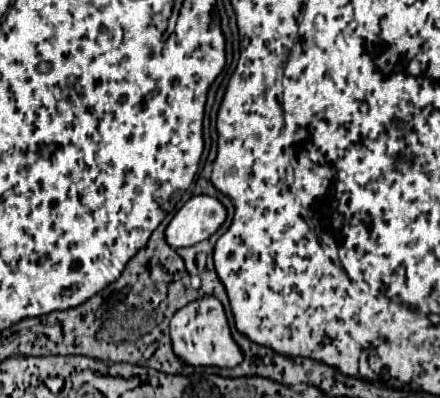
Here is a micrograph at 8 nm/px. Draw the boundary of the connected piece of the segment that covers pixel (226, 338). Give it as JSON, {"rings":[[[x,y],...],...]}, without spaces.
{"rings":[[[204,295],[182,307],[170,321],[170,335],[174,353],[188,365],[214,365],[214,367],[236,367],[242,363],[244,353],[236,345],[224,307],[216,295]]]}

